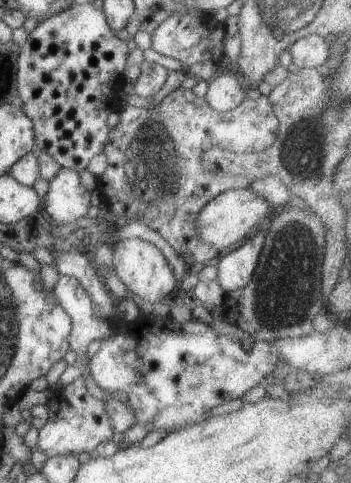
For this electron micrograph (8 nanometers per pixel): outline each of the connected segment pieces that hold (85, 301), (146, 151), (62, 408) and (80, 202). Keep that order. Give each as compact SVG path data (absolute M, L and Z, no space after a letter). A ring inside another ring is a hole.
M58 275L52 293L72 322L68 343L70 350L76 354L75 363L87 369L87 345L92 340L109 338L115 332L112 323L98 319L89 295L75 277Z
M178 87L176 90L169 92L163 99L153 108L139 108L131 107L125 105L123 109L118 113L117 123L108 130L108 141L103 147L102 153L106 156L107 166L103 171L102 176L96 177L96 190L101 196L102 203L113 212L113 214L118 215L119 221L115 225L120 226L120 223L124 223L121 219L126 218L127 221L134 222L136 220L141 220L141 222L148 226L151 230L159 233L165 242L169 244L171 248L177 254L189 253L192 256L192 260L196 267L199 267L202 262L213 258L217 254L215 247L211 245L206 245L199 241L195 236L194 220L197 213L201 210L204 204L207 204L208 200L211 200L214 196L219 193L228 191L229 189L245 189L249 182L245 178L229 178L229 184L221 184L221 176L213 176L209 171L204 169L202 165L202 154L209 150L210 148L217 147L224 151L229 151L232 153L254 153L261 152L267 147L270 147L275 140L275 135L277 134L278 120L275 116L273 107L271 106L270 100L265 95L261 95L256 99L243 99L235 108L225 112L217 112L213 110L208 104L204 97L197 97L193 95L191 89L184 89L183 87Z
M82 377L56 388L48 398L48 419L38 430L35 448L43 452L47 458L57 455L75 455L81 452L92 454L97 444L112 440L113 429L109 415L104 409L105 403L93 397L85 389Z
M59 167L48 181L46 195L41 201L41 211L57 225L74 222L86 216L89 205L89 192L81 186L74 170Z

